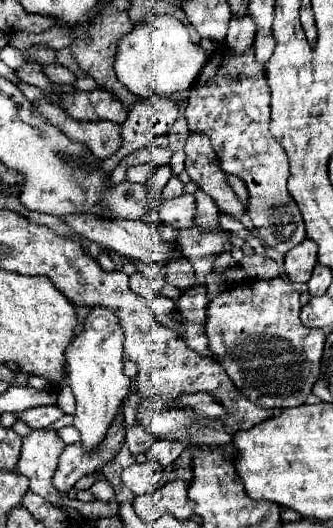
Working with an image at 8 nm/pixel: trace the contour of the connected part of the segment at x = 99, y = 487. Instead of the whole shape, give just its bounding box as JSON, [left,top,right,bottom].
[91,479,115,503]

